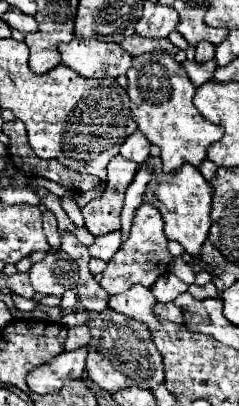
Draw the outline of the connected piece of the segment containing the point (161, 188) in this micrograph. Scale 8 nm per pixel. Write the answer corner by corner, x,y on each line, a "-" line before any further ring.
149,158
145,164
153,170
153,178
149,180
149,184
145,188
143,200
153,204
161,212
161,216
165,220
165,236
169,240
179,242
191,256
199,256
201,244
207,240
207,234
209,234
209,228
211,228
211,218
209,218
211,196
213,196
211,184
191,164
181,166
173,174
165,174
161,170
159,158

